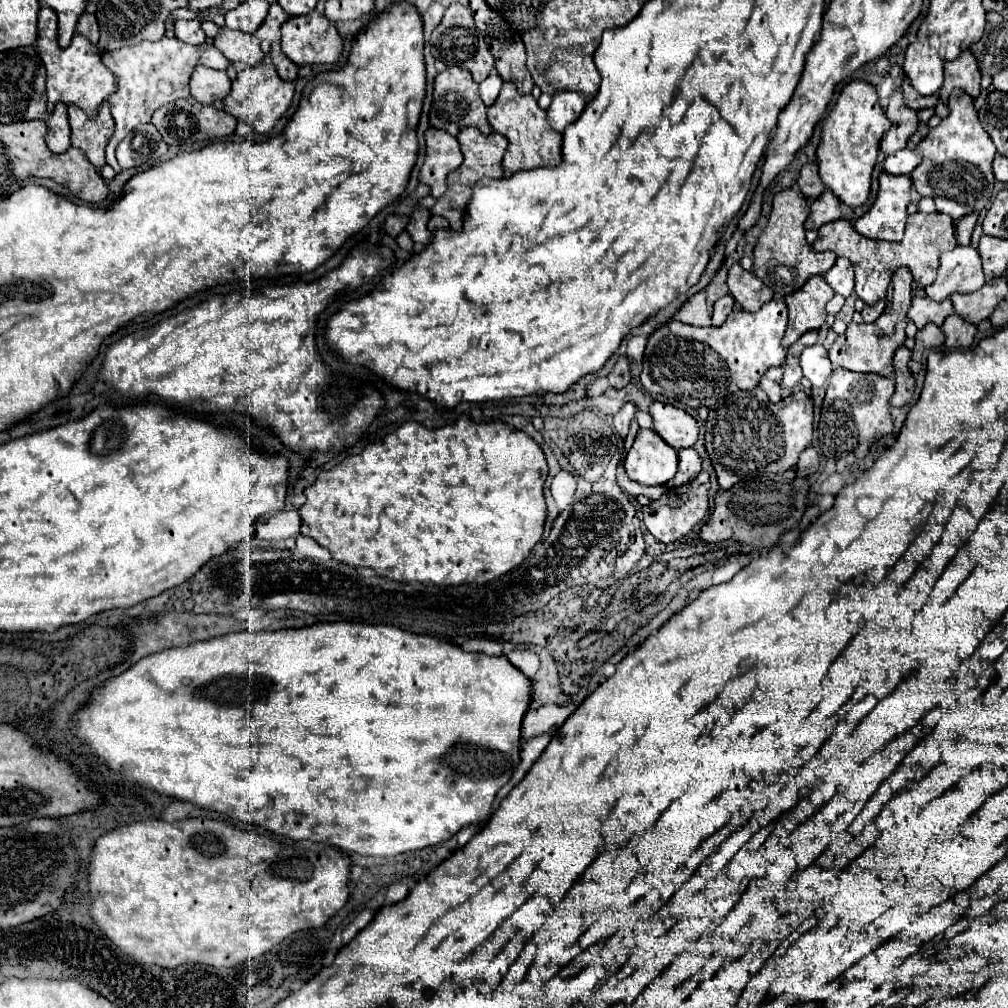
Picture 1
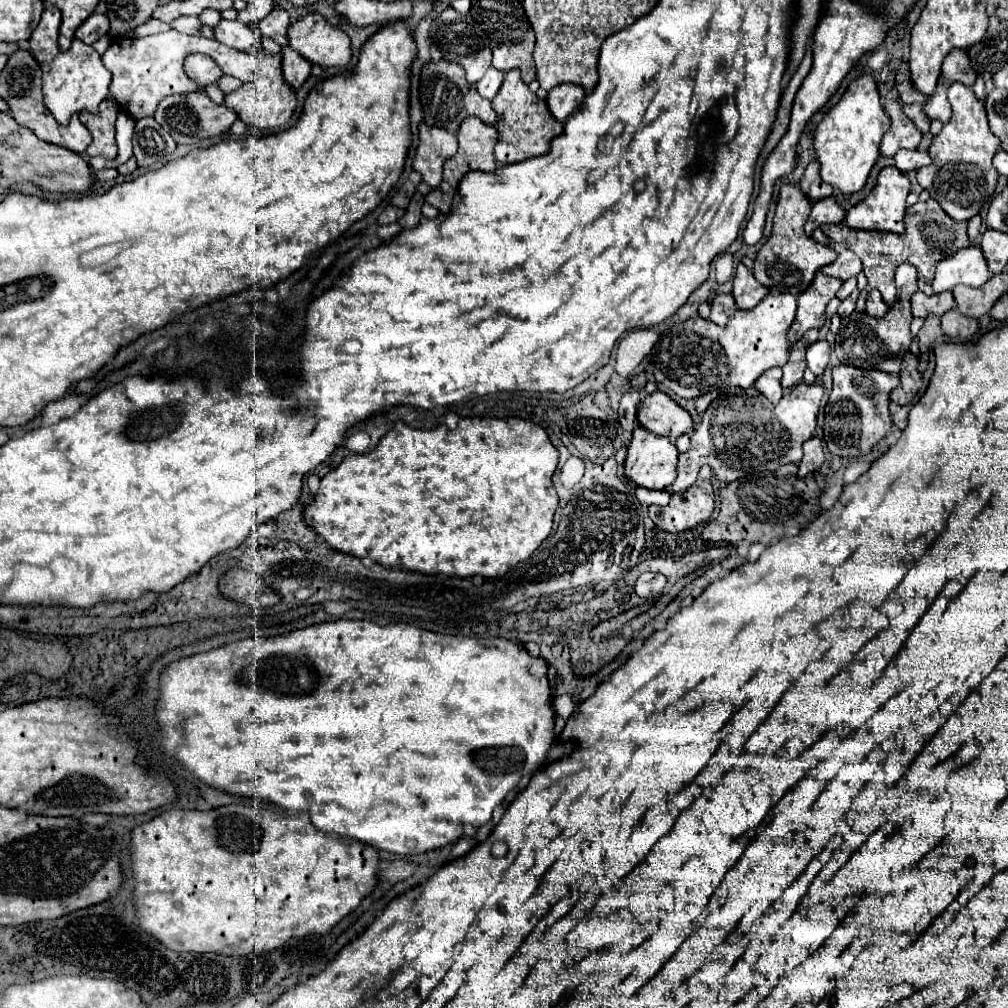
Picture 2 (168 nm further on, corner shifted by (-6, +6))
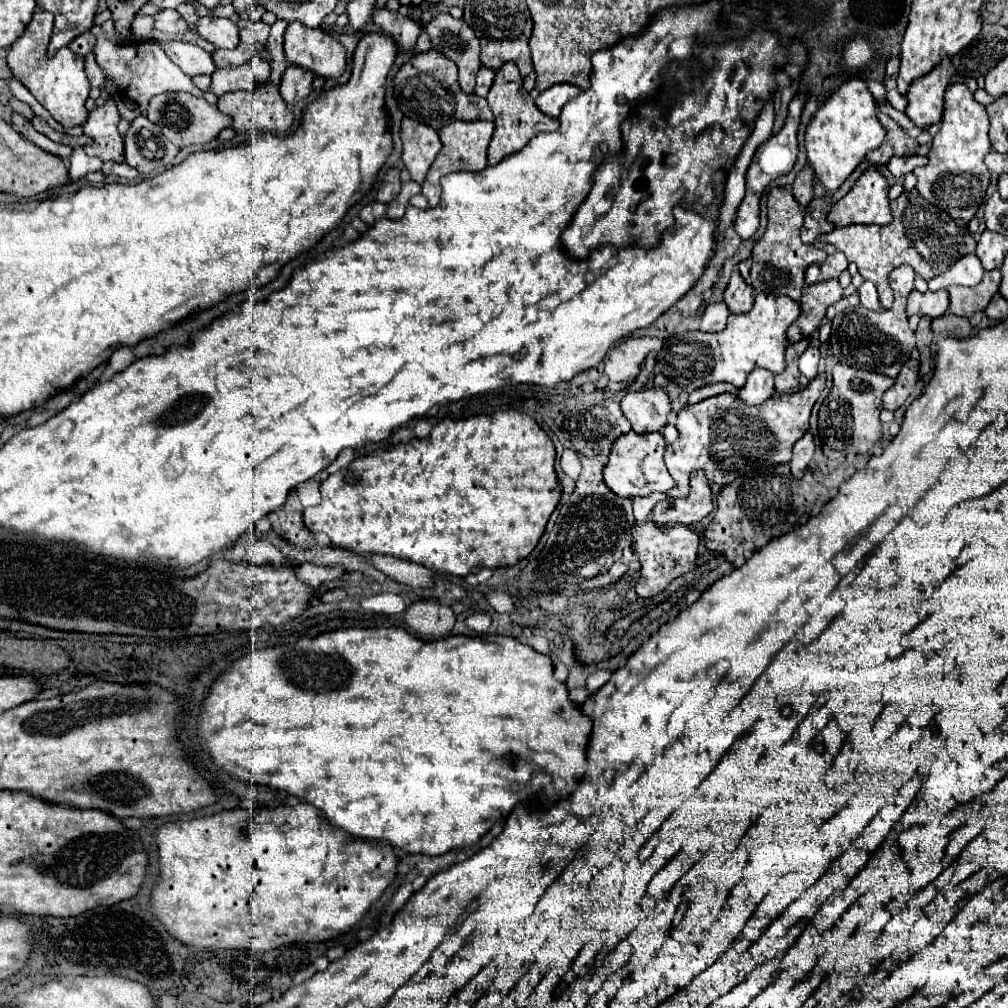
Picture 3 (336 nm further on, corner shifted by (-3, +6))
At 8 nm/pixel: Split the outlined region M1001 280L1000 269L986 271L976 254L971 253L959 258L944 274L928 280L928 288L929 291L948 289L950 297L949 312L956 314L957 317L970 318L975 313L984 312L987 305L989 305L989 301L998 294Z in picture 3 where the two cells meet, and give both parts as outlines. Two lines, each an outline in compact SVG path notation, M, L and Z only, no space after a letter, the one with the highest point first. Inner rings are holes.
M971 253L963 258L959 258L949 270L928 280L929 291L937 291L940 289L948 289L949 286L977 286L986 270L981 265L981 261L976 254Z
M1000 269L986 271L977 286L949 286L949 312L957 317L970 318L973 314L984 312L989 301L998 294L1002 275Z

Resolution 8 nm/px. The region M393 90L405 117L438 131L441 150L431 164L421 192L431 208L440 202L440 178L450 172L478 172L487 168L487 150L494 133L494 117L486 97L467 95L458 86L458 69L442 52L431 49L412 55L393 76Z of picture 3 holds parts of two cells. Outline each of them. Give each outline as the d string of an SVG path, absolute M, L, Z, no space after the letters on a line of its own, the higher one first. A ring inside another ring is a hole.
M435 49L412 55L393 76L393 90L405 117L436 131L453 121L494 121L486 97L462 93L458 86L457 65Z
M453 121L447 126L442 126L439 129L439 138L441 140L441 150L437 154L433 164L431 164L425 181L421 185L421 192L425 196L427 203L431 208L436 208L440 202L442 189L440 185L440 178L450 172L478 172L487 168L487 150L489 141L494 133L494 121Z

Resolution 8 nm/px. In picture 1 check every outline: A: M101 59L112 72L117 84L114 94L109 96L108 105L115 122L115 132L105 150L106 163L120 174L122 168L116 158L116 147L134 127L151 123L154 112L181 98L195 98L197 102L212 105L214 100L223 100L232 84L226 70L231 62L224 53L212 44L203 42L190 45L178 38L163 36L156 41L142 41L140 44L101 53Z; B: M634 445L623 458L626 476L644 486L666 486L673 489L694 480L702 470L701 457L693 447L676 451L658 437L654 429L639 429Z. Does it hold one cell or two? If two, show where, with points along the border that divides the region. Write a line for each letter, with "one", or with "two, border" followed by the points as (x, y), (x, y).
A: two, border (224, 71), (207, 67), (203, 64), (197, 64), (189, 75), (188, 90), (190, 96)
B: two, border (677, 451), (677, 468), (674, 475), (665, 485)

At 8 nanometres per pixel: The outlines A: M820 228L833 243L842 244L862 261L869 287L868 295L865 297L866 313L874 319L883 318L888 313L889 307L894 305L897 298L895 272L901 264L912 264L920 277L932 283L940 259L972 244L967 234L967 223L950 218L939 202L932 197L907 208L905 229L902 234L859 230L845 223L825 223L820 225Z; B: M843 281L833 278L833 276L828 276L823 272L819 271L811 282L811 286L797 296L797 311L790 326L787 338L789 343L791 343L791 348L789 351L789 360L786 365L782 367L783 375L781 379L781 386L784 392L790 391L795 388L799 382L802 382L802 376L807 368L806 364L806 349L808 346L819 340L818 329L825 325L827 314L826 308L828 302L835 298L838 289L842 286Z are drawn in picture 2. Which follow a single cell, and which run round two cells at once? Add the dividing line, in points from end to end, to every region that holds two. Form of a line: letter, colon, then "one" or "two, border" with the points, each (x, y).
A: two, border (869, 289), (876, 289), (889, 306)
B: two, border (817, 329), (815, 327), (808, 329), (791, 345)

